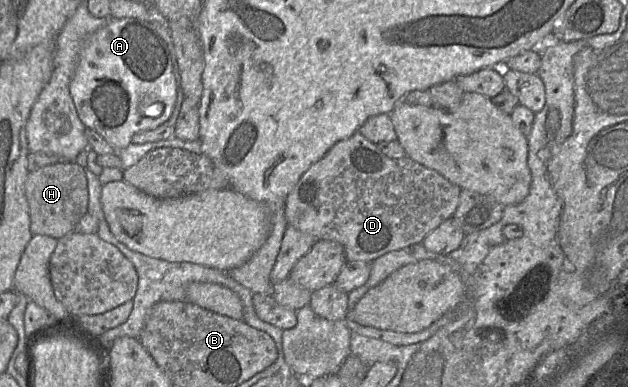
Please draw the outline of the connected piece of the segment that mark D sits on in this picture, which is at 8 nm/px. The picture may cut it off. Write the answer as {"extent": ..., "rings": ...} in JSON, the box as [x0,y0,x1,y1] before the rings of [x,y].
{"extent":[284,131,461,263],"rings":[[[357,131],[348,139],[337,142],[301,176],[287,197],[284,213],[287,225],[310,234],[317,240],[340,243],[347,261],[371,263],[388,252],[421,243],[443,221],[453,217],[460,193],[461,188],[439,172],[410,157],[388,157],[377,144]]]}

